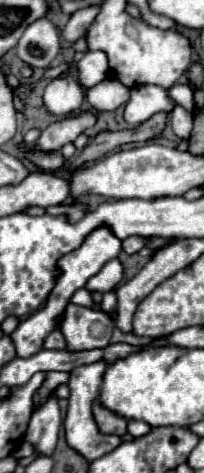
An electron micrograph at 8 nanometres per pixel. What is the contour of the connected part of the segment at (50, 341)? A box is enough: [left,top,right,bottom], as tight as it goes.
[43,329,65,349]

